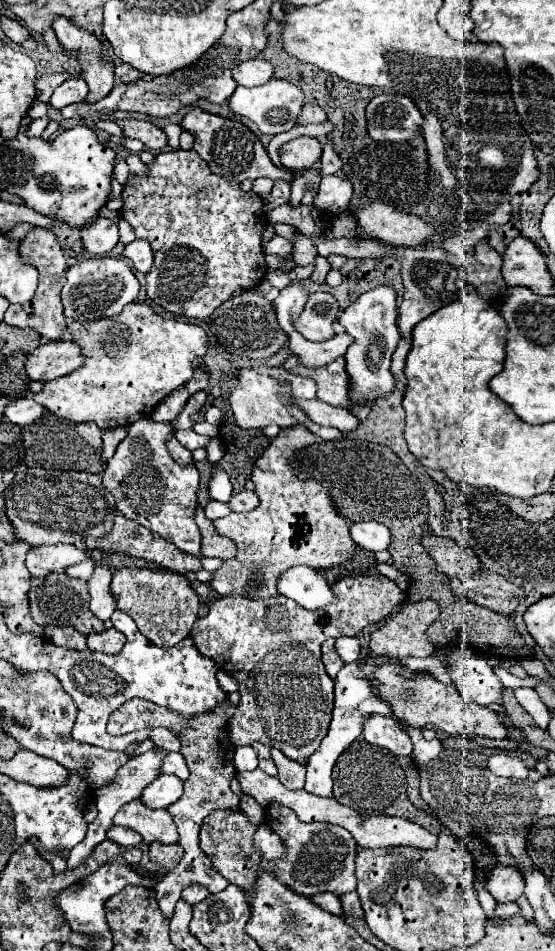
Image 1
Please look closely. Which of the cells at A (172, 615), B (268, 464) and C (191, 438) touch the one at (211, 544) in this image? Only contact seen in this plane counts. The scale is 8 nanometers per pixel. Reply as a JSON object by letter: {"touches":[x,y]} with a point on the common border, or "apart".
{"A":"apart","B":{"touches":[227,538]},"C":"apart"}

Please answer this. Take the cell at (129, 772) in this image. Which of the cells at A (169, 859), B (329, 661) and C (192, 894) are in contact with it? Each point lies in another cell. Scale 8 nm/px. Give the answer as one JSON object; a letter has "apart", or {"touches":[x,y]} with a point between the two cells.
{"A":"apart","B":"apart","C":"apart"}

